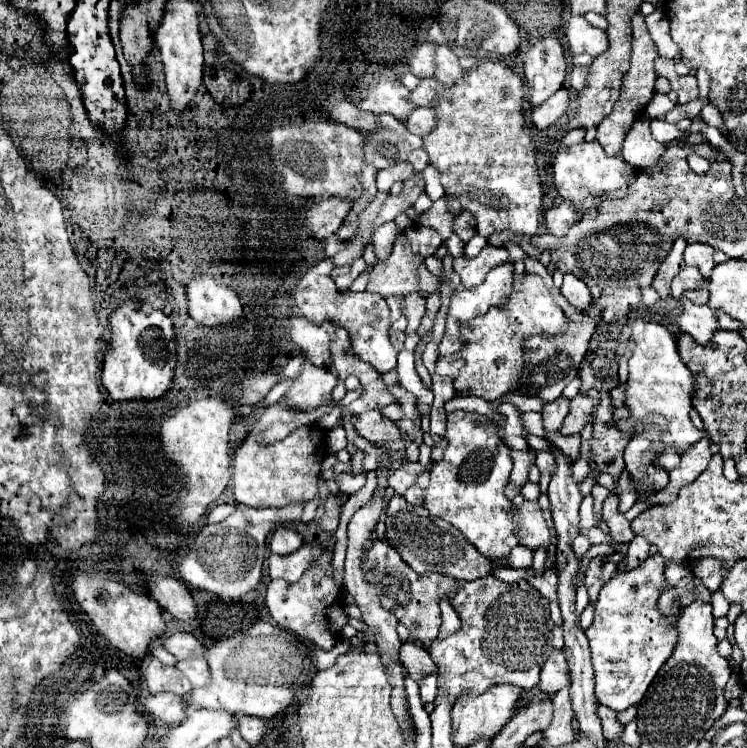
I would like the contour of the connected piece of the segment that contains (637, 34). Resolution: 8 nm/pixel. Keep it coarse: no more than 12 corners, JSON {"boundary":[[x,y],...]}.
{"boundary":[[632,21],[632,59],[598,143],[618,155],[628,127],[654,97],[656,45]]}

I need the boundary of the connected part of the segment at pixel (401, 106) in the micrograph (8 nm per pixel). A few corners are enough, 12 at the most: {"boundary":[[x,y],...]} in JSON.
{"boundary":[[400,81],[368,89],[360,109],[406,121],[414,105]]}

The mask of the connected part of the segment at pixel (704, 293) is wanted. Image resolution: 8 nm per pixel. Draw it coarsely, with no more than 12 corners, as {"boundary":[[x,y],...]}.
{"boundary":[[704,279],[700,289],[686,291],[682,299],[708,301],[708,279]]}

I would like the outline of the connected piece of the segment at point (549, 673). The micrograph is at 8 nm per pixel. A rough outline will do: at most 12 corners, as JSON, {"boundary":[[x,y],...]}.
{"boundary":[[554,651],[540,671],[540,689],[556,693],[568,685],[562,651]]}

